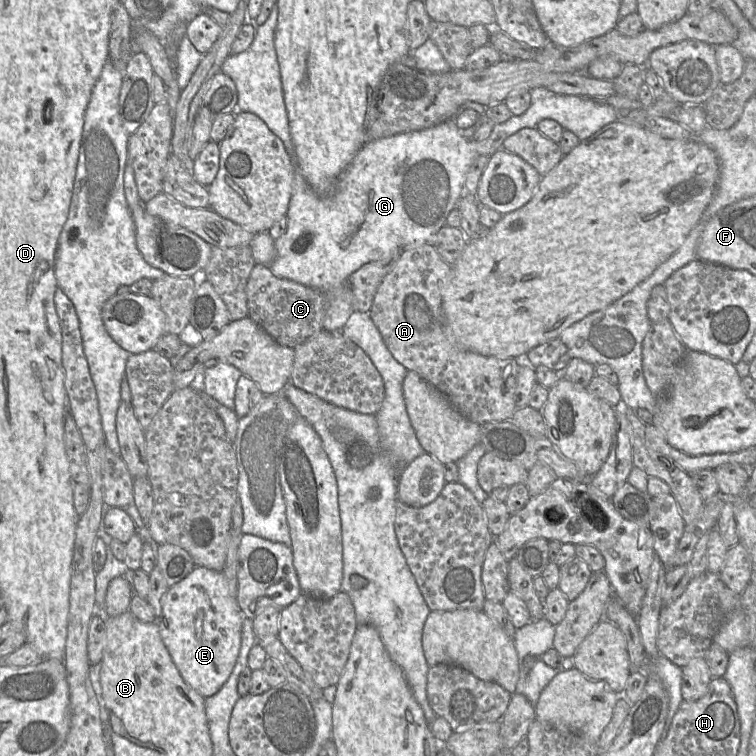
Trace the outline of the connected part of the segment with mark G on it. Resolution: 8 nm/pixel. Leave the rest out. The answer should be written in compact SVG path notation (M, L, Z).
M543 91L543 93L540 94L539 98L537 98L535 101L532 101L530 107L527 109L526 112L518 116L512 115L504 123L495 124L489 137L483 141L476 141L473 138L465 138L462 134L458 132L458 127L455 123L455 118L451 118L443 123L440 123L428 129L397 134L391 137L367 142L355 155L349 166L342 172L336 183L334 192L330 195L316 194L312 190L302 173L298 169L296 169L295 165L293 192L289 203L288 211L285 215L287 219L287 230L280 238L275 240L276 258L270 264L271 272L274 276L278 278L292 280L302 285L321 291L325 295L327 300L327 310L323 320L323 330L330 332L342 331L342 326L345 325L348 318L352 315L353 312L355 312L351 305L352 293L348 285L349 276L367 263L385 259L396 253L400 253L401 255L404 251L416 248L427 243L433 243L433 240L435 239L435 236L437 235L438 231L446 225L446 220L449 213L454 208L457 208L460 199L465 194L465 181L467 173L473 163L480 156L491 157L497 150L503 149L503 142L507 137L515 134L523 128L535 128L537 127L538 123L544 119L553 119L557 121L563 129L573 132L579 138L580 141L583 141L592 136L600 129L602 129L603 127L605 127L606 125L615 122L617 120L617 113L612 106L607 105L594 98L576 95L560 95L552 91Z

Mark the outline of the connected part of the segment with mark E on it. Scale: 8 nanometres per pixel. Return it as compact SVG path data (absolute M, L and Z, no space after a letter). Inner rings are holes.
M195 566L195 568L186 576L184 579L178 583L171 586L167 592L163 595L161 599L162 613L161 616L157 619L157 624L160 630L161 639L166 646L176 668L178 669L180 675L184 681L195 691L197 691L203 697L209 697L214 695L219 691L219 689L226 682L230 676L233 667L237 661L240 645L241 645L241 629L242 623L245 619L238 603L236 596L231 594L231 587L229 587L229 582L223 573L223 571L214 571L205 567Z

